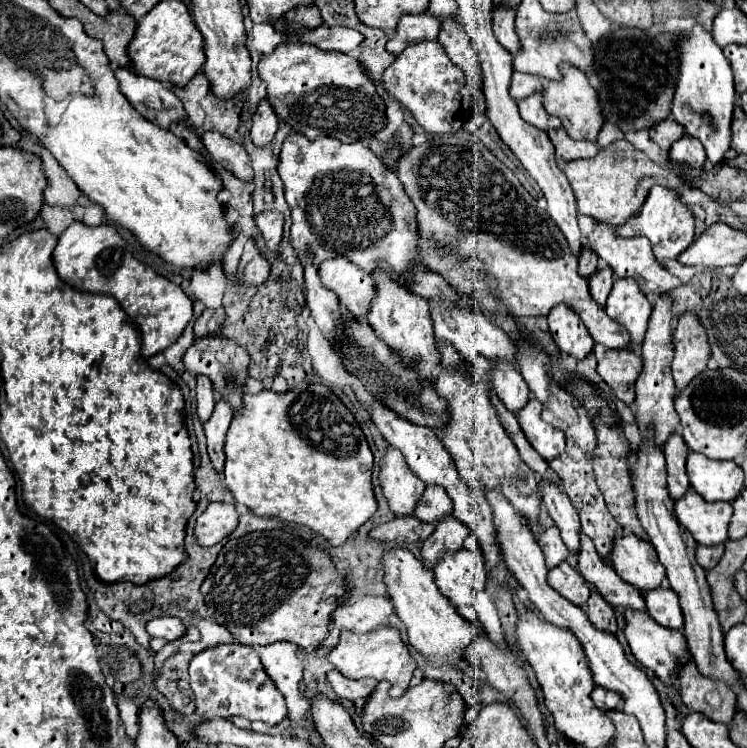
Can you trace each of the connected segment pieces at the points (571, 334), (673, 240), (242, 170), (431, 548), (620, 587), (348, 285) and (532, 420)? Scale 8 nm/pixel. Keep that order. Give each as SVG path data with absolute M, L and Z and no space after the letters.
M557 305L549 313L549 331L553 335L553 341L557 343L561 353L567 353L575 357L577 361L585 359L591 353L593 339L589 337L589 331L567 305Z
M653 187L649 191L649 197L645 199L643 207L631 217L627 219L623 225L615 227L615 235L617 237L629 237L629 235L643 235L651 241L655 259L659 263L665 263L667 259L677 259L681 251L685 251L691 241L693 241L693 215L689 211L687 205L683 205L675 191L669 191L665 187Z
M217 131L203 133L203 143L219 165L223 165L243 183L253 183L253 167L251 167L249 155L245 153L243 145L219 135Z
M453 515L445 517L445 521L441 521L441 525L435 527L433 535L423 541L421 555L423 555L425 567L433 569L443 557L443 553L453 553L461 549L467 535L469 535L469 529L461 521L457 521Z
M581 537L581 553L577 555L577 567L579 573L589 579L595 589L615 607L615 609L635 609L635 611L647 611L643 595L633 589L633 585L625 585L617 573L607 567L601 557L597 557L597 551L593 549L593 543L589 537Z
M343 257L323 261L317 267L317 273L321 277L323 287L335 291L339 295L341 305L355 319L367 317L371 303L377 297L375 281L367 273L361 273L361 269L357 269Z
M531 399L525 405L525 409L521 409L521 413L517 413L517 419L519 419L519 425L521 425L527 441L533 445L533 449L545 461L551 461L553 457L557 457L565 451L565 435L541 419L541 409L543 409L543 405L539 401Z

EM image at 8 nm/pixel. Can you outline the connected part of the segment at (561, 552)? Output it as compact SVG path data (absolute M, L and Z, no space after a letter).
M553 525L549 529L545 529L539 535L539 547L545 555L547 567L557 567L561 561L565 561L569 557L569 551L565 551L565 545L559 537L559 529Z

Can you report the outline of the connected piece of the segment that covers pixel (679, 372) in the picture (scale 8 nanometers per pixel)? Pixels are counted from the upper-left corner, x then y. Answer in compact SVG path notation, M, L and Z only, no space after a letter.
M685 313L685 317L679 317L679 323L673 331L673 351L675 357L671 371L677 391L681 391L697 373L707 367L711 355L705 341L705 329L697 321L697 317L689 317L689 313Z

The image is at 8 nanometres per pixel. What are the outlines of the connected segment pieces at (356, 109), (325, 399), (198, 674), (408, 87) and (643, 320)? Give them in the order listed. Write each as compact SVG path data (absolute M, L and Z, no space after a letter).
M293 25L293 27L299 29L301 43L299 41L281 43L271 55L267 55L267 57L263 55L259 61L259 75L267 83L267 97L273 105L275 113L279 115L279 119L283 119L287 125L291 125L291 129L295 133L305 135L307 139L333 137L343 143L357 143L357 141L365 141L365 139L377 135L387 125L385 99L377 93L377 85L367 75L363 75L363 65L357 59L345 55L345 53L359 49L359 45L363 43L365 37L359 31L349 29L349 27L321 25L313 31L305 31L297 25Z
M307 385L305 389L293 389L293 391L287 391L287 393L273 393L273 391L267 391L267 389L257 393L257 395L247 393L243 397L243 413L235 415L233 421L231 421L231 427L229 427L229 433L227 433L227 443L225 443L225 455L227 455L225 483L229 485L233 497L239 503L249 507L259 517L277 517L277 519L287 521L287 523L305 525L305 527L313 529L315 533L319 533L321 537L325 537L331 547L341 547L345 543L345 539L377 511L377 501L375 501L373 483L371 483L373 453L371 453L369 443L363 435L363 429L359 427L359 423L353 417L353 413L341 403L341 399L327 385Z
M239 643L209 647L191 659L189 677L191 689L195 693L197 713L207 713L209 719L241 715L249 721L259 719L269 725L277 725L287 717L285 699L281 697L273 681L265 677L265 671L261 669L261 661L253 647Z
M421 41L421 43L409 45L403 53L399 53L395 57L395 61L383 73L383 87L405 109L411 111L415 121L427 133L451 133L451 131L457 131L461 125L465 125L471 119L471 89L467 87L465 73L463 73L463 69L459 65L455 65L449 59L449 55L445 53L443 45L439 41Z
M615 281L607 297L605 311L613 321L627 329L631 337L631 347L639 347L643 343L647 323L651 317L651 303L637 289L635 281Z

